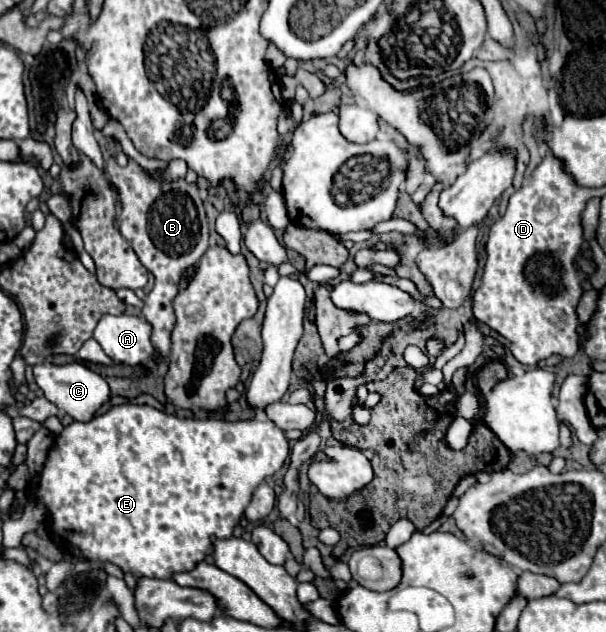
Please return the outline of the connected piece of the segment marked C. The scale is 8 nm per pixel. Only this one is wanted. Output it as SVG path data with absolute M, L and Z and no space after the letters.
M41 363L33 367L33 375L35 375L35 383L43 389L45 397L55 403L55 407L59 411L65 411L67 415L71 415L75 421L91 421L93 413L109 399L111 391L107 381L93 373L91 369L87 369L81 363L71 363L71 365L53 365L53 363Z

